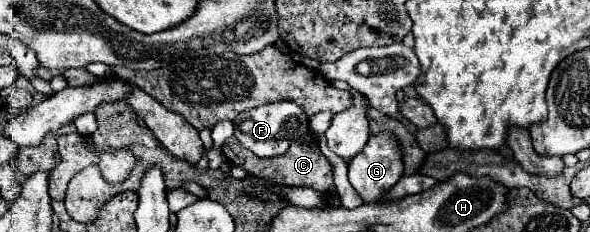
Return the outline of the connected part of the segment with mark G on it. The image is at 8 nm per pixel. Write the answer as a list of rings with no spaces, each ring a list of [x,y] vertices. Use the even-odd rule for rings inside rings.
[[[381,132],[373,134],[365,148],[349,162],[349,182],[357,190],[359,196],[363,196],[363,202],[379,202],[385,192],[389,192],[397,180],[403,176],[403,152],[401,144],[395,134]]]

